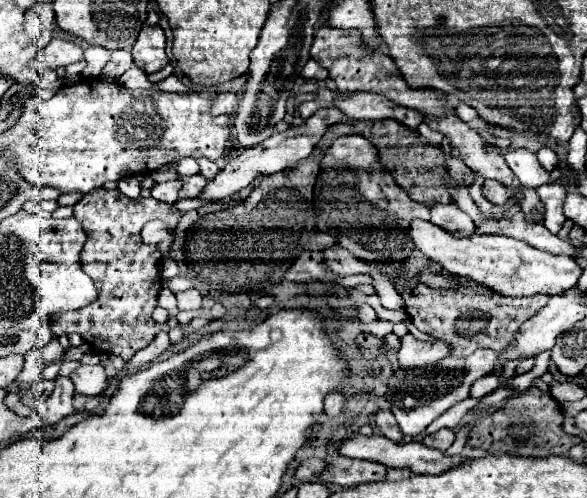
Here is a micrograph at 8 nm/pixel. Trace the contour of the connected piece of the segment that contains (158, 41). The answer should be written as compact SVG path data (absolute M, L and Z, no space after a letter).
M142 26L138 40L132 48L132 58L138 68L142 68L146 74L154 74L162 70L168 64L168 56L164 52L166 38L162 28L154 26Z

